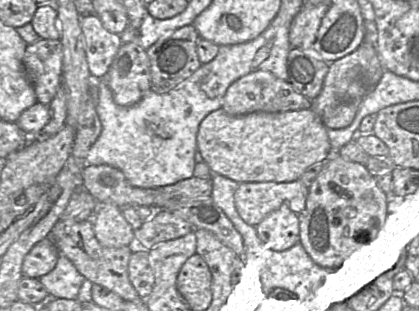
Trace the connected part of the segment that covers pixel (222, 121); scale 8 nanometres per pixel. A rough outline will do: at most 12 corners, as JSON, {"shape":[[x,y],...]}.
{"shape":[[313,110],[201,122],[214,177],[269,188],[335,155]]}

